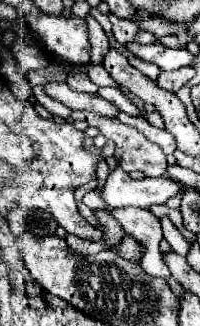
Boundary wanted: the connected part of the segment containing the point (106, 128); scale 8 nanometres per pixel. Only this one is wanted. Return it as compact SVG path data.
M71 111L71 117L87 121L89 127L97 127L103 137L115 141L115 159L119 159L119 165L127 173L138 170L161 177L167 171L167 159L161 147L147 141L137 129L89 111Z

